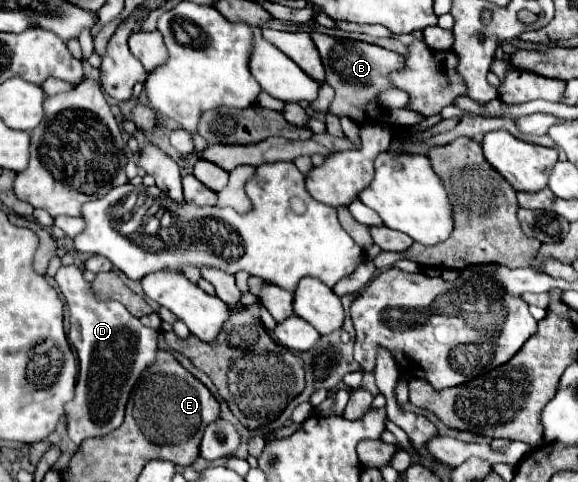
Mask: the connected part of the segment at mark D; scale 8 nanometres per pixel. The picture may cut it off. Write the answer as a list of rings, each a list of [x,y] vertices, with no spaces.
[[[61,266],[55,274],[71,314],[69,344],[79,358],[75,396],[65,404],[67,436],[81,444],[85,438],[107,436],[123,422],[125,404],[141,372],[155,360],[159,334],[143,326],[129,310],[115,300],[97,300],[89,282],[77,266]]]

